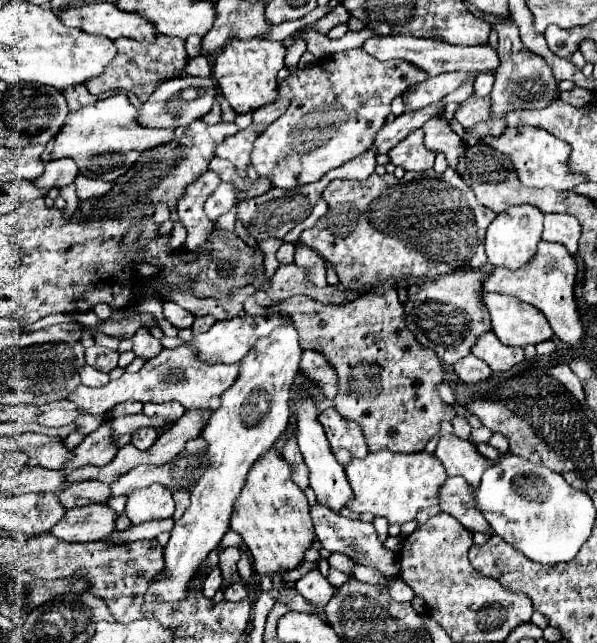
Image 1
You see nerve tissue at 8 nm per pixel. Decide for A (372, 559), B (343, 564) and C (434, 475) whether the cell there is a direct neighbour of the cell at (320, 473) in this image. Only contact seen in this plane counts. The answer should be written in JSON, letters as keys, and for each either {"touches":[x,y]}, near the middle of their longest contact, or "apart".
{"A":{"touches":[327,506]},"B":"apart","C":{"touches":[349,486]}}

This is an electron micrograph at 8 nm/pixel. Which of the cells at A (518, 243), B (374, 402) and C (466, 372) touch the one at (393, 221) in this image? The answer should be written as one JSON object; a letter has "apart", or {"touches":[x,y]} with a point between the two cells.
{"A":{"touches":[484,238]},"B":{"touches":[381,283]},"C":"apart"}

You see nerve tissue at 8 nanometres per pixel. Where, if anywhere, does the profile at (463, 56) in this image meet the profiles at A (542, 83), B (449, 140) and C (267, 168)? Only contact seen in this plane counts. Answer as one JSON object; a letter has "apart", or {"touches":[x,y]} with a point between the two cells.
{"A":{"touches":[499,58]},"B":"apart","C":{"touches":[395,59]}}

